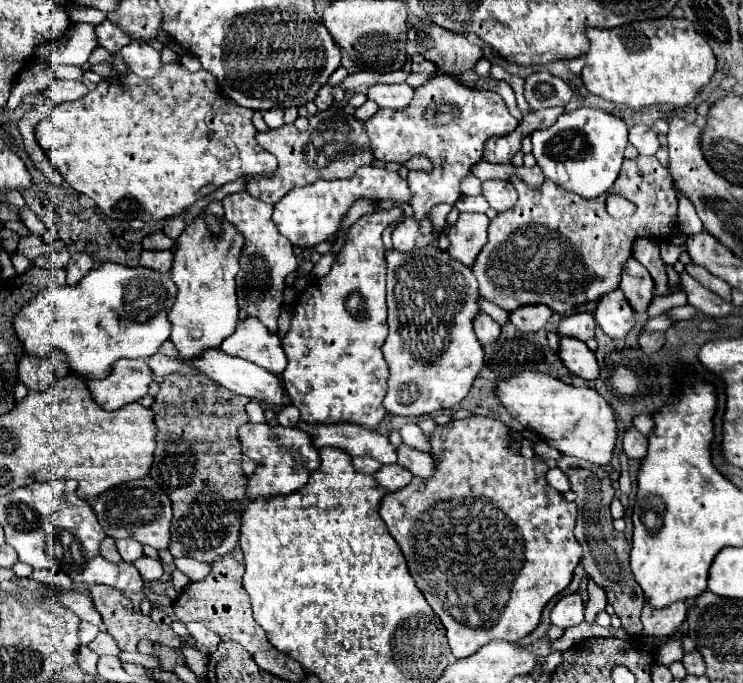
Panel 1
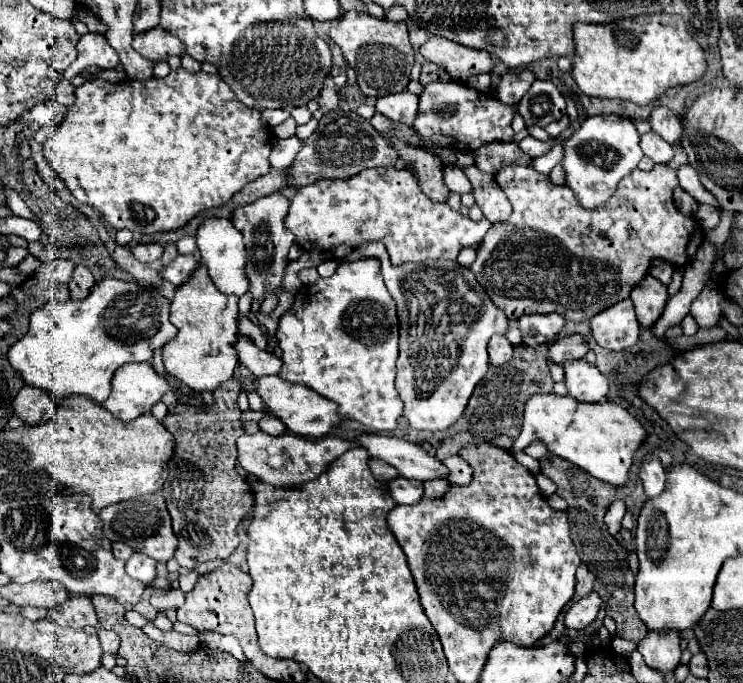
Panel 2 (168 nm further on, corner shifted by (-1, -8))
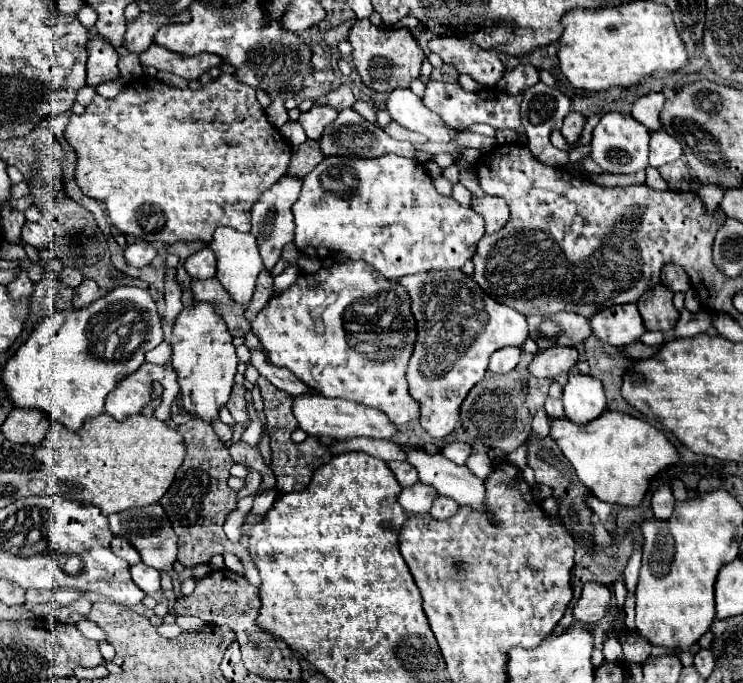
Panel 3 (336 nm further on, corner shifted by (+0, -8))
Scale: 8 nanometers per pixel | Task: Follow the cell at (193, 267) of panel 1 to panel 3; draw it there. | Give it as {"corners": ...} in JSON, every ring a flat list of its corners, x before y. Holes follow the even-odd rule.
{"corners":[[193,301,193,305,181,309,173,325,171,349,171,365,177,369,179,375,183,411,193,413,195,417,205,421,217,419,219,407,225,405,229,399,239,361,235,355,233,337,213,303]]}

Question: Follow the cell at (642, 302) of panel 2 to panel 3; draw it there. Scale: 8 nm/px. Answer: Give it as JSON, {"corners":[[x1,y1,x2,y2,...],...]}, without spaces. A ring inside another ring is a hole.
{"corners":[[661,283,647,291,637,301,637,307,647,331,667,333,679,317,679,311,673,307,673,293]]}

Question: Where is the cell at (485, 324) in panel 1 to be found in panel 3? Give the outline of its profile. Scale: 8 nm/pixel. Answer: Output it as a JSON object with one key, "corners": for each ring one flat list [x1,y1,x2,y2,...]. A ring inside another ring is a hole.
{"corners":[[503,347,491,355,489,371,493,373,509,373,519,363,521,349,519,347]]}

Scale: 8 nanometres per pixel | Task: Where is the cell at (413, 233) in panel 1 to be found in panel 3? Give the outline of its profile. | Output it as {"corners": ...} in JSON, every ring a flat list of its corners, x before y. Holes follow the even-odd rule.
{"corners":[[383,155,379,159,323,159,305,179,303,179,303,187,301,187,301,195,293,205,293,215,295,215,295,245,299,249,301,255,305,257,317,257,323,259,329,253,347,253,351,259,363,259,369,265,373,265,381,275,385,275,387,279,401,279,403,275,411,275,411,273,419,273,419,271,435,271,435,269,461,269,463,263,467,259,473,257,475,247,479,243,479,239,485,235,485,225,481,215,472,208,463,207,453,197,443,197,435,191,431,177,427,175,427,171,423,169,421,163,417,163,415,159,405,159,399,155]]}

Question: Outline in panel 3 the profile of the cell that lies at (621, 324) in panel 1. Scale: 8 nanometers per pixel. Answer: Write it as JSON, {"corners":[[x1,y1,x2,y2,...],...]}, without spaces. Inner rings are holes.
{"corners":[[635,303,599,311,599,315,591,317,591,329,599,341,615,347,637,343,639,337,645,333,645,327]]}

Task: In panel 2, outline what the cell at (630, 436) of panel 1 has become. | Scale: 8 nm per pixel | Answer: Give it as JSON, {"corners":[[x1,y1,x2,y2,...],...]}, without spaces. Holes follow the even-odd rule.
{"corners":[[650,455,642,465,640,465,640,479,644,483,644,491,648,497,658,497,664,491,666,483,666,471,662,463]]}

